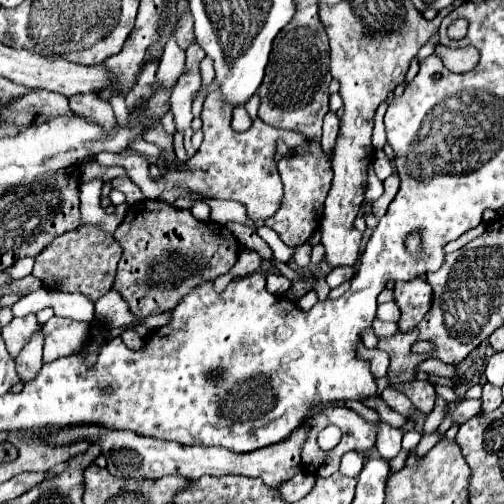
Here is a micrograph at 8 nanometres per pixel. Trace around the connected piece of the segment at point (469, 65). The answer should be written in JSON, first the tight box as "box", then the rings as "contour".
{"box":[435,45,479,73],"contour":[[[442,45],[435,47],[435,52],[442,57],[444,66],[454,73],[472,70],[479,61],[479,51],[472,47],[450,49]]]}

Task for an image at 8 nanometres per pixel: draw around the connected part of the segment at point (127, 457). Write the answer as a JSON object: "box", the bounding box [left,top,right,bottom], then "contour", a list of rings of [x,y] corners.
{"box":[44,425,306,487],"contour":[[[84,425],[84,427],[72,427],[72,429],[60,429],[52,431],[44,439],[48,439],[52,445],[64,445],[70,441],[82,441],[88,439],[90,443],[100,443],[102,455],[108,461],[108,471],[116,477],[142,477],[142,479],[160,479],[162,475],[182,475],[188,479],[200,479],[202,475],[244,475],[244,477],[258,477],[268,487],[280,487],[282,481],[292,479],[302,467],[300,463],[300,449],[304,443],[306,431],[304,427],[298,427],[286,441],[280,445],[264,447],[252,453],[232,453],[228,449],[216,449],[216,447],[186,447],[178,445],[174,441],[160,441],[152,437],[142,437],[132,431],[118,431],[108,429],[100,425]]]}

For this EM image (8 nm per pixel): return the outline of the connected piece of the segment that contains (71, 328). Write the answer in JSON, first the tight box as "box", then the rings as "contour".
{"box":[42,315,88,363],"contour":[[[54,315],[42,327],[42,333],[44,333],[44,363],[50,363],[54,359],[72,355],[86,345],[88,323]]]}

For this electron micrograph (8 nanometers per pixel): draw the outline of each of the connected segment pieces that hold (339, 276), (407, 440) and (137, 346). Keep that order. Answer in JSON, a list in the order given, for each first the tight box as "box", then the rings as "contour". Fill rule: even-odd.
[{"box":[328,267,356,289],"contour":[[[336,267],[336,269],[332,269],[332,271],[328,273],[328,285],[330,285],[330,289],[334,289],[334,287],[342,285],[344,281],[352,279],[354,273],[356,273],[354,267]]]},{"box":[402,429,422,451],"contour":[[[414,429],[405,432],[402,440],[402,449],[407,451],[413,451],[416,445],[419,443],[421,437],[422,435]]]},{"box":[121,329,145,350],"contour":[[[126,329],[121,334],[121,338],[125,345],[132,350],[141,350],[145,345],[144,338],[132,329]]]}]

